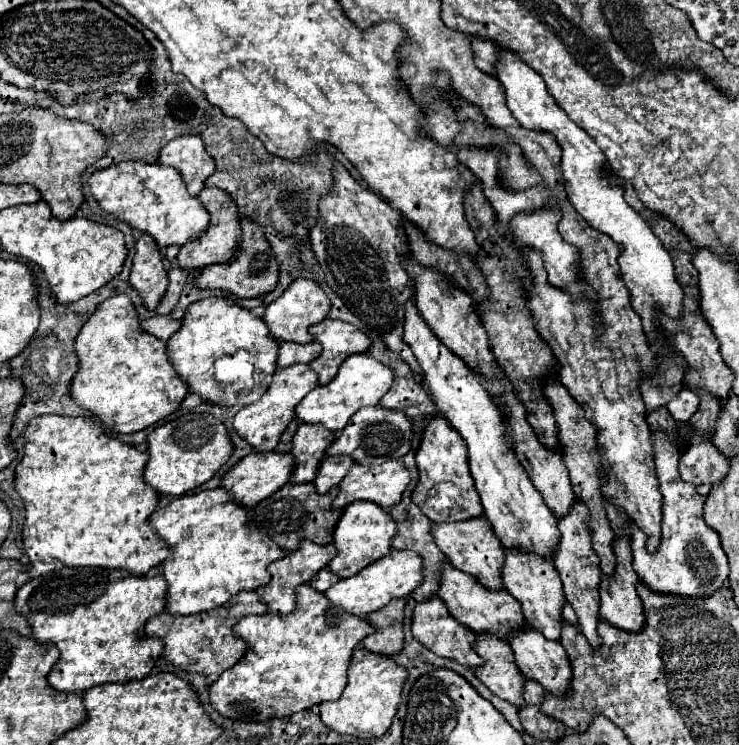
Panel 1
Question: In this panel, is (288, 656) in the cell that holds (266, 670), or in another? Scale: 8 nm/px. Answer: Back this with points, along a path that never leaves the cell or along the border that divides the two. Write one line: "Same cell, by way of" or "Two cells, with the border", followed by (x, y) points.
Same cell, by way of (273, 658)

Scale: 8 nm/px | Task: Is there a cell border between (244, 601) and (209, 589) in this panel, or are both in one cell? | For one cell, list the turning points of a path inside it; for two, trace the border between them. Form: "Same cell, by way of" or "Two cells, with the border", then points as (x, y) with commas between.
Two cells, with the border (166, 611), (170, 615), (200, 614), (204, 611), (213, 611), (216, 607), (224, 606), (240, 592), (255, 591)

